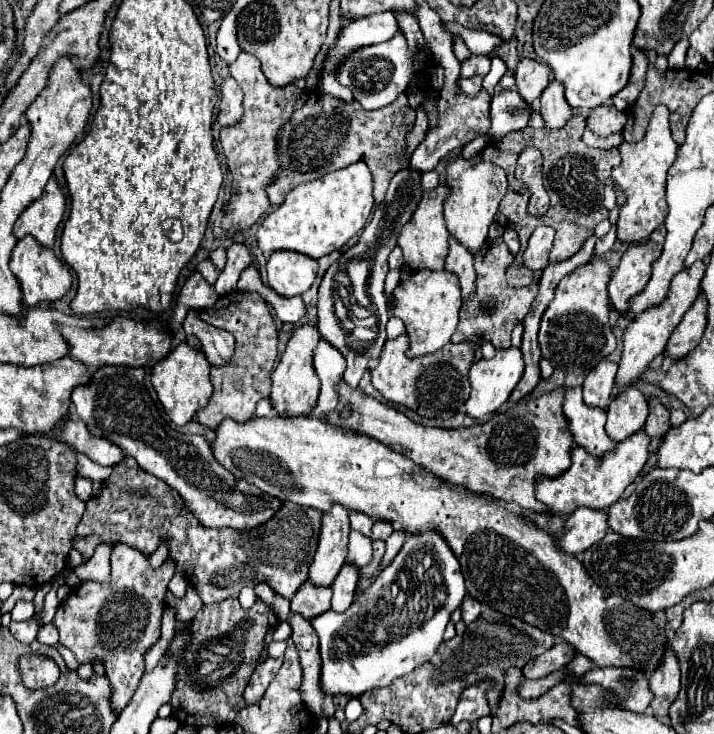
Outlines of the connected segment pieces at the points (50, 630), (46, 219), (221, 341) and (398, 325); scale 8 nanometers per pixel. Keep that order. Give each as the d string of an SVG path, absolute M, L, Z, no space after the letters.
M50 623L50 625L46 625L46 627L42 627L42 629L38 631L36 641L40 641L42 645L56 645L56 641L58 641L58 631L54 631L54 627L52 627L52 623Z
M52 177L48 185L44 187L44 193L40 199L36 199L24 213L18 217L14 225L16 239L22 239L26 235L32 235L42 247L52 247L56 229L64 217L66 211L66 197L56 185L56 179Z
M190 311L182 323L186 335L196 335L202 343L202 349L212 365L224 365L234 351L234 337L228 331L220 331L212 325L206 325L198 319L196 311Z
M390 317L388 325L386 325L386 333L388 333L388 339L394 339L394 337L402 335L402 333L404 333L404 323L402 323L402 319Z

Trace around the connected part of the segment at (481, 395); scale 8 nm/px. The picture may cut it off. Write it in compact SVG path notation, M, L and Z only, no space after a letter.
M508 347L508 349L496 349L496 355L492 359L480 359L472 363L470 367L470 385L472 393L466 401L466 411L474 419L482 419L486 415L492 415L512 393L512 389L518 385L520 377L524 373L524 359L520 347Z

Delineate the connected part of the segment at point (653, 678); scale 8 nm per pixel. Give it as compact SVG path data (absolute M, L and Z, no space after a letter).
M666 651L666 663L654 675L650 675L650 691L654 695L650 703L650 713L656 717L666 717L668 707L676 699L680 691L680 671L678 671L678 659L674 659L672 651Z

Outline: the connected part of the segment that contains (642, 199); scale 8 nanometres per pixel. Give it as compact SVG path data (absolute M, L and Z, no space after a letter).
M658 105L650 117L646 135L638 143L622 143L618 147L622 163L612 171L612 181L626 191L626 205L618 215L618 239L624 243L640 243L650 237L650 233L660 227L668 215L666 203L666 171L676 159L678 143L670 135L668 109Z

